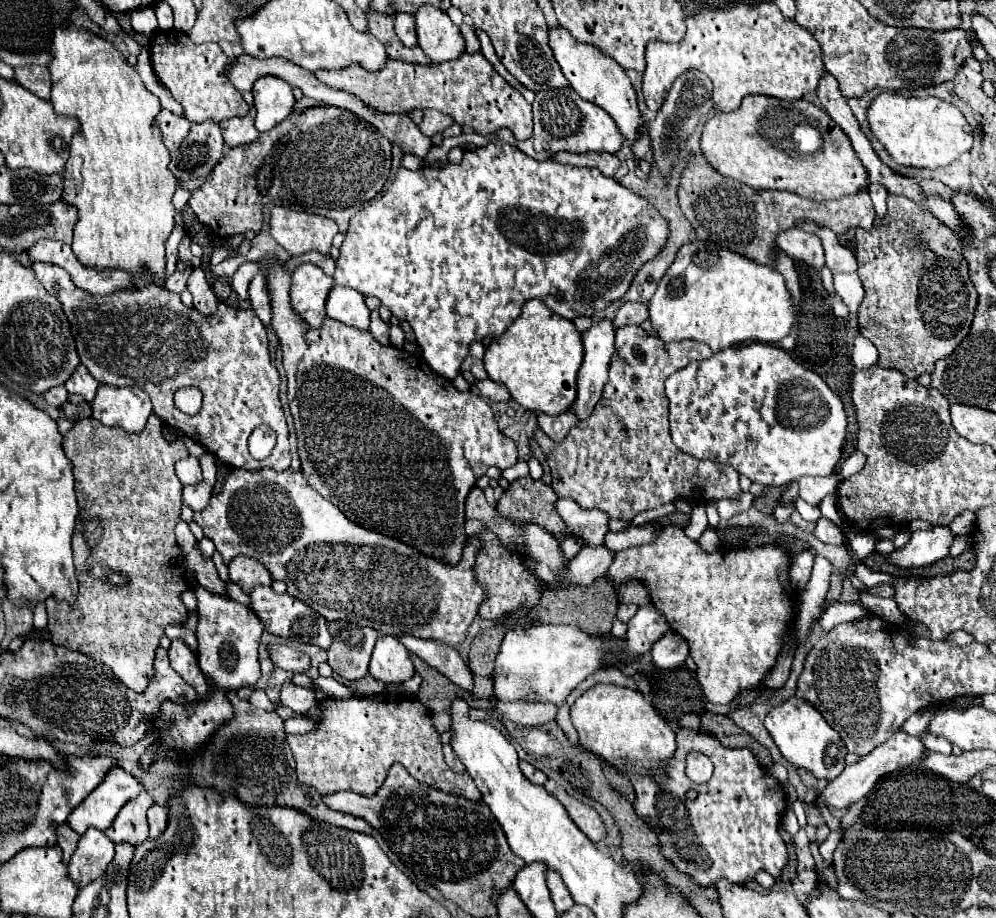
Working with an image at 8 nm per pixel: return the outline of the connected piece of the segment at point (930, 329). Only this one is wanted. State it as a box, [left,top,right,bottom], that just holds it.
[856,196,978,380]

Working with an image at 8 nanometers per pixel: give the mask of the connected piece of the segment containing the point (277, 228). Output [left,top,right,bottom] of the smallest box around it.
[270,206,338,256]

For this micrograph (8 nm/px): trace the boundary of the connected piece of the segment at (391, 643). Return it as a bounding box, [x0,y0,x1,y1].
[368,636,414,684]

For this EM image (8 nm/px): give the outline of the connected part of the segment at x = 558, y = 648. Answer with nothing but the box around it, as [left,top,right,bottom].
[494,604,670,744]

